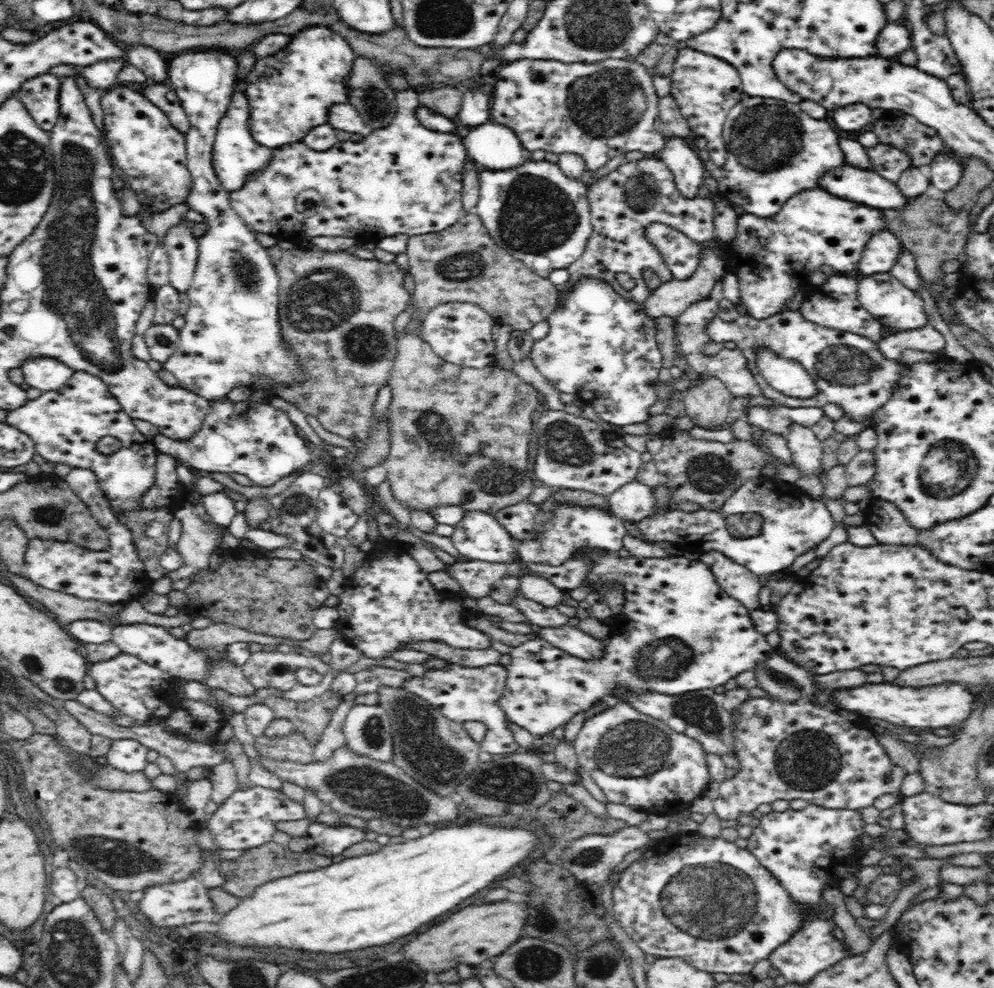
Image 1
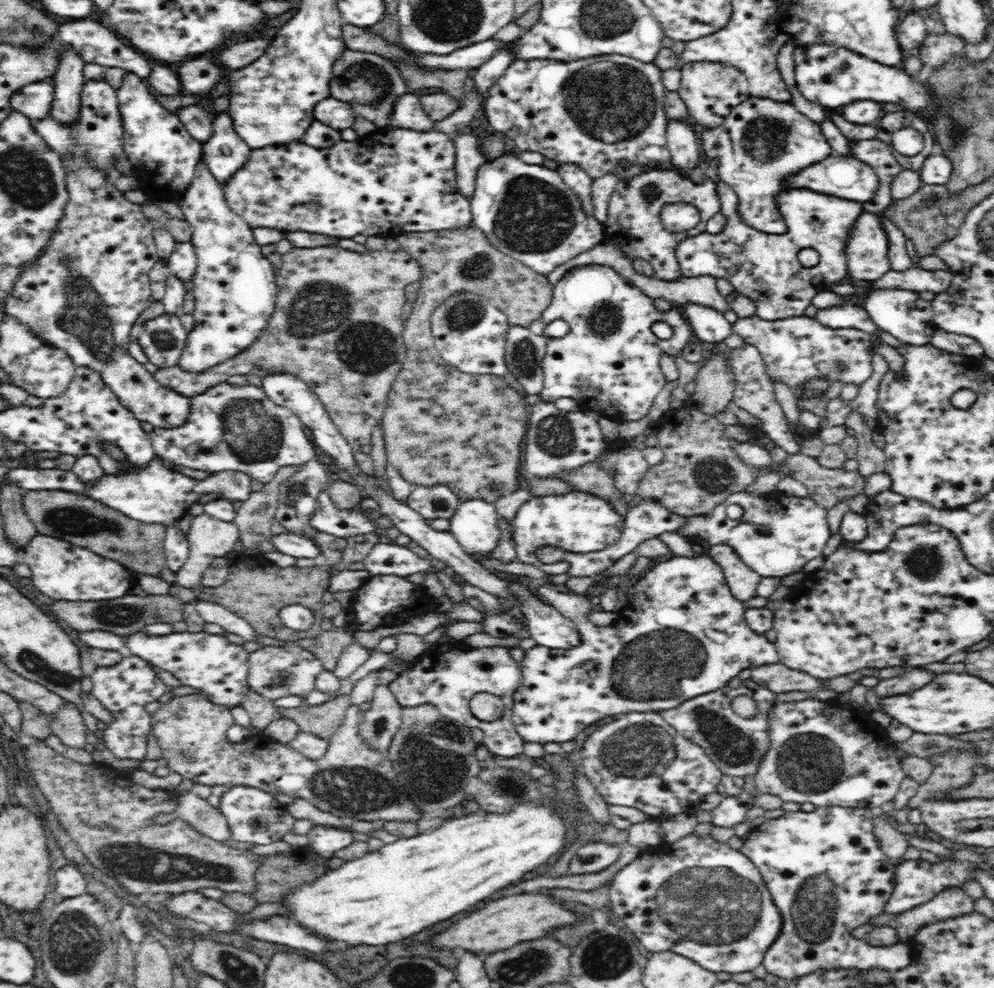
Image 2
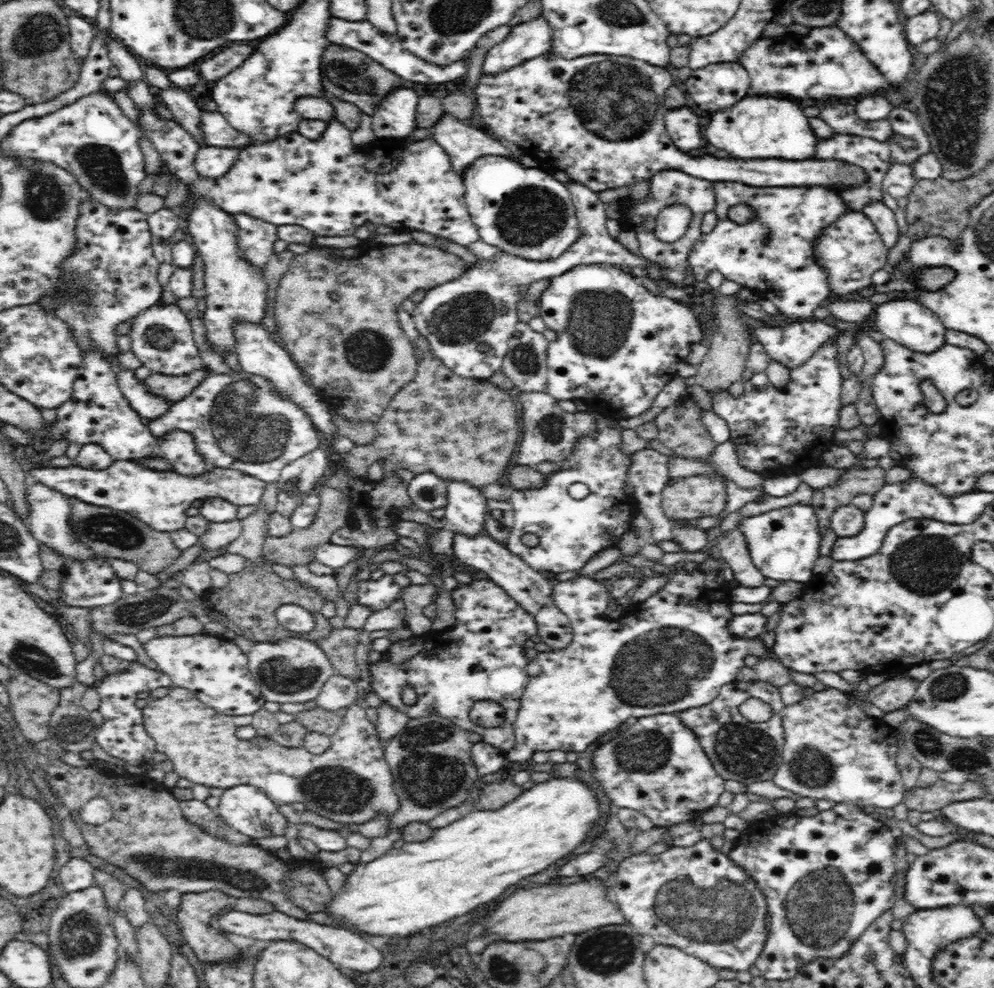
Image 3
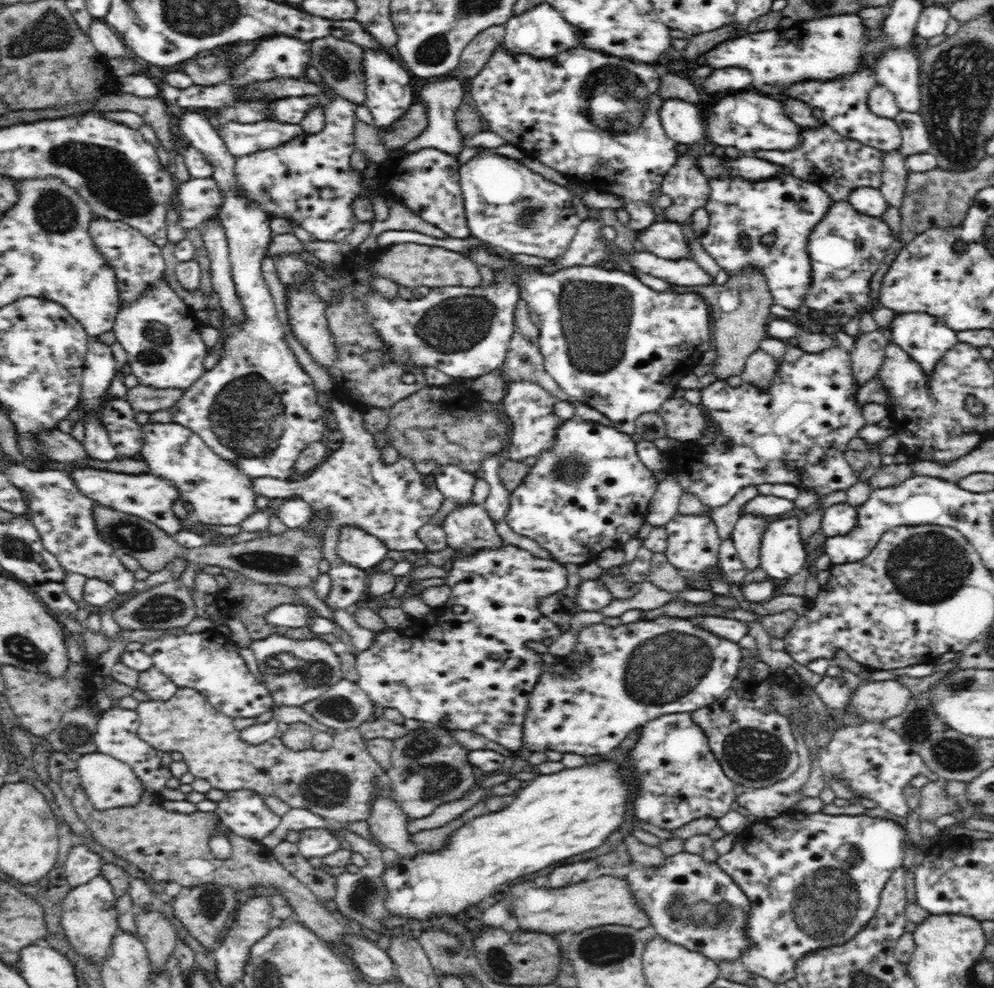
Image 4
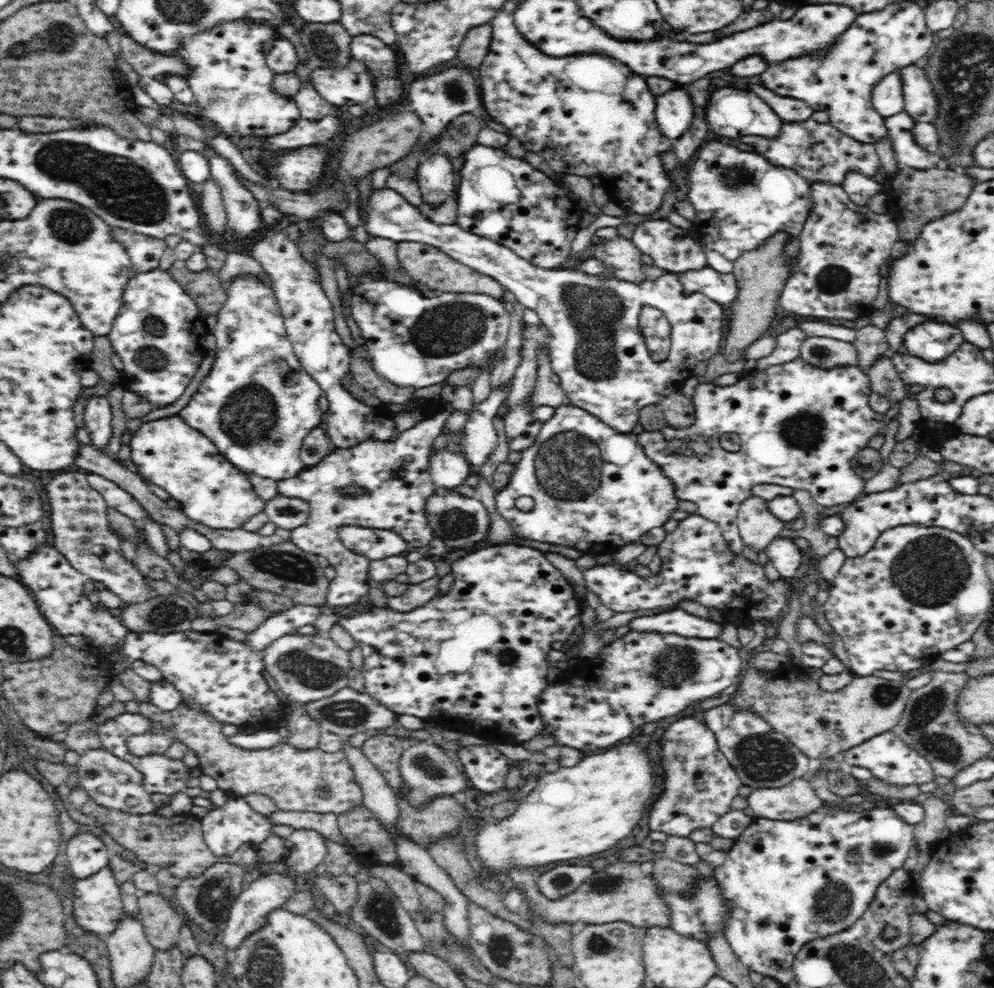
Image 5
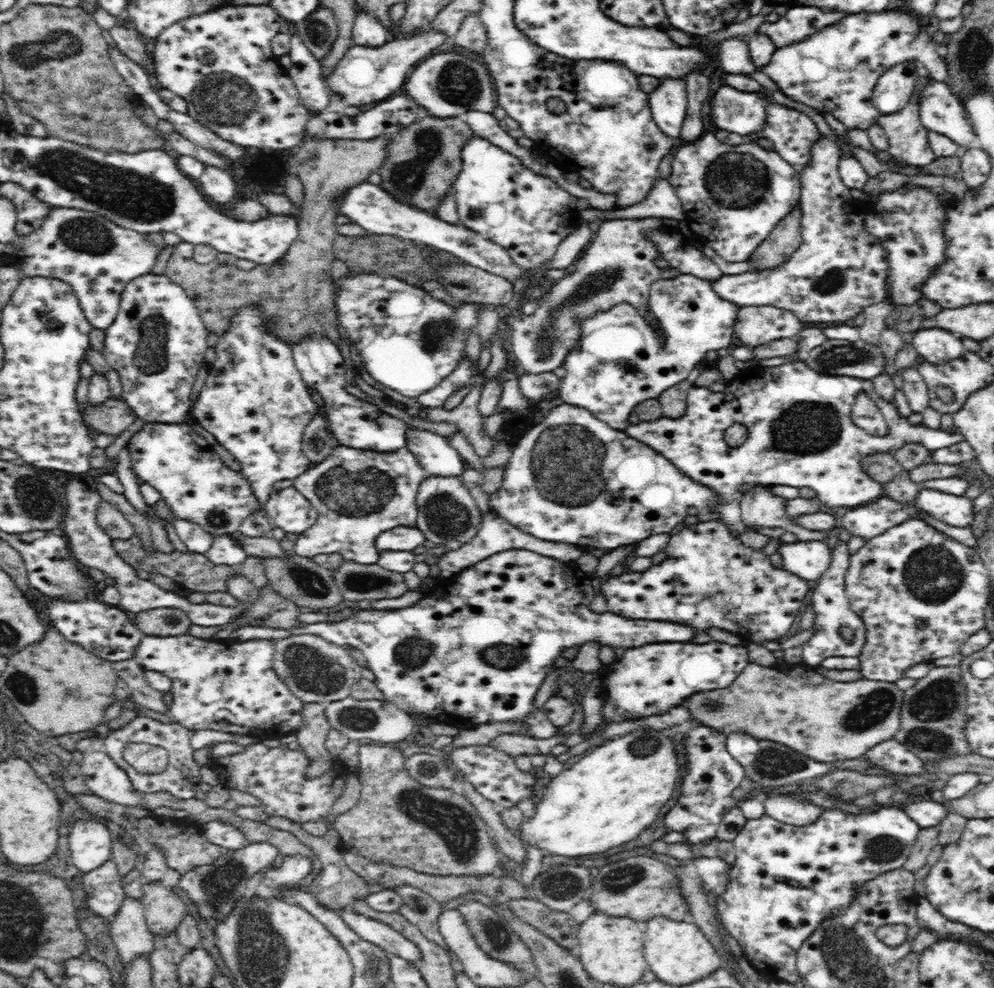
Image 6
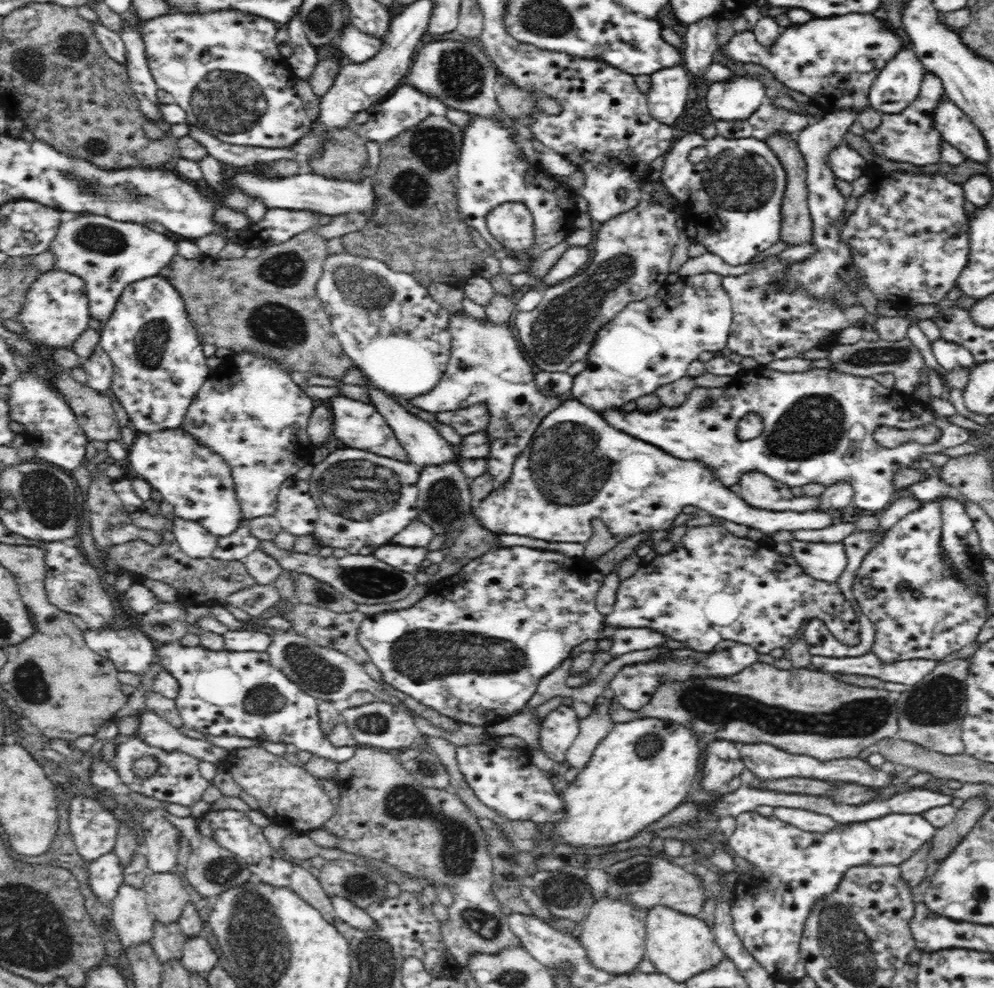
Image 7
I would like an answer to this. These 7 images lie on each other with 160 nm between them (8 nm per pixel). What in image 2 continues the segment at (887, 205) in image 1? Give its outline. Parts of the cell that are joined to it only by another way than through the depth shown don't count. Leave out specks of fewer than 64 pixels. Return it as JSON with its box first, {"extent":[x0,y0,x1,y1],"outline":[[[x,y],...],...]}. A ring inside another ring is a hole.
{"extent":[784,155,879,203],"outline":[[[852,155],[830,156],[818,166],[814,164],[810,168],[804,168],[798,176],[788,180],[784,188],[812,188],[814,192],[820,192],[824,195],[866,203],[875,198],[876,191],[879,188],[879,177],[868,164],[856,157],[852,158]]]}

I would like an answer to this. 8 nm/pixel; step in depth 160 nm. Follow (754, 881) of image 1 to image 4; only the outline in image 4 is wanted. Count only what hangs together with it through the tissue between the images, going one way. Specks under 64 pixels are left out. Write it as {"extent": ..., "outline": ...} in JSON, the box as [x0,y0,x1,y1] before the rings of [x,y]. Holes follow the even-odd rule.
{"extent":[625,851,750,961],"outline":[[[686,851],[664,857],[659,867],[644,867],[642,870],[632,870],[625,879],[631,893],[635,896],[639,907],[647,914],[650,924],[654,926],[656,936],[678,944],[692,952],[702,952],[704,956],[714,961],[735,960],[750,948],[747,936],[746,918],[750,910],[750,899],[734,882],[734,879],[722,871],[717,861],[706,862],[701,854]]]}

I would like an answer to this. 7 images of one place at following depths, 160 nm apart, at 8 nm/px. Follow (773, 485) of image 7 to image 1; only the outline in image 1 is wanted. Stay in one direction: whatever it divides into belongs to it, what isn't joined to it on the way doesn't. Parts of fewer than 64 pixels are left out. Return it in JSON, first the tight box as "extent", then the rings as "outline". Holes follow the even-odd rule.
{"extent":[700,552,763,611],"outline":[[[721,552],[701,553],[700,560],[711,568],[716,582],[726,590],[728,596],[739,600],[749,611],[761,608],[758,592],[763,583],[757,575]]]}

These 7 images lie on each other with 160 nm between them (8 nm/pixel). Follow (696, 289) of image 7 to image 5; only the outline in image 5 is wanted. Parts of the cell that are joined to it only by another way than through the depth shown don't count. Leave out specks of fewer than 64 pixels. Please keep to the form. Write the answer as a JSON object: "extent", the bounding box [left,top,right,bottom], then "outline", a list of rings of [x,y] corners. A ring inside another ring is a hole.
{"extent":[365,187,724,433],"outline":[[[385,187],[374,190],[367,207],[365,230],[372,237],[390,239],[398,243],[423,243],[438,248],[445,255],[462,264],[491,276],[504,288],[510,290],[518,300],[518,305],[536,312],[541,324],[548,329],[547,352],[553,373],[560,377],[559,385],[568,395],[570,404],[588,411],[592,416],[604,421],[608,426],[621,433],[631,433],[639,422],[639,414],[650,404],[659,404],[675,391],[681,390],[685,380],[692,376],[695,364],[706,361],[721,353],[723,344],[724,310],[722,305],[710,300],[701,292],[686,292],[675,273],[666,272],[654,280],[640,284],[620,280],[602,279],[598,275],[573,269],[572,264],[564,267],[542,268],[520,258],[512,250],[475,233],[464,231],[457,223],[437,224],[426,219],[418,207],[409,204],[398,192]],[[643,307],[654,307],[664,314],[671,326],[671,347],[668,356],[660,362],[651,357],[645,346],[646,335],[639,325]]]}

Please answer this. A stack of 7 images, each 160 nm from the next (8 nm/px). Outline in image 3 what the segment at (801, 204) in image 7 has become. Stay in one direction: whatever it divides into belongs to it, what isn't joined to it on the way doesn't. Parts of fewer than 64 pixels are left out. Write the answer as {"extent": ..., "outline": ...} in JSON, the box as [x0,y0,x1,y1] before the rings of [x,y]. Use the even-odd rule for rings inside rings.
{"extent":[695,286,759,393],"outline":[[[742,286],[738,294],[732,294],[732,296],[722,295],[713,300],[713,320],[714,324],[716,324],[716,332],[712,336],[708,352],[696,367],[695,384],[712,393],[728,390],[731,384],[742,379],[742,372],[745,370],[748,351],[752,344],[750,343],[752,333],[748,332],[748,326],[742,320],[740,311],[737,310],[737,305],[740,301],[757,302],[759,299],[759,296],[753,290]]]}

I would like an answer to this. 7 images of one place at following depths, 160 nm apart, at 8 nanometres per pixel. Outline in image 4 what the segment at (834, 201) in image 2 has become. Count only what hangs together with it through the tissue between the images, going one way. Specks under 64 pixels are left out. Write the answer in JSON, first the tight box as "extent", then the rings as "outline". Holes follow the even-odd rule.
{"extent":[698,172,833,311],"outline":[[[788,172],[772,180],[726,180],[726,177],[708,180],[711,192],[704,208],[711,221],[708,230],[698,235],[704,251],[729,276],[750,266],[757,268],[765,276],[774,304],[797,311],[804,305],[812,280],[807,239],[812,228],[824,219],[833,206],[832,198],[820,186]],[[766,234],[776,235],[772,246],[765,246],[761,242]]]}

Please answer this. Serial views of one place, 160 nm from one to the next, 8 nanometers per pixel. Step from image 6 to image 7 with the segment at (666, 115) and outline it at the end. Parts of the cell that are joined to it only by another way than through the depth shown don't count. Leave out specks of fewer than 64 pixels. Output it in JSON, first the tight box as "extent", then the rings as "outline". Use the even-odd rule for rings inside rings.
{"extent":[646,65,693,127],"outline":[[[681,65],[672,66],[651,74],[650,88],[646,94],[652,117],[671,127],[683,115],[693,86],[692,76],[684,68]]]}

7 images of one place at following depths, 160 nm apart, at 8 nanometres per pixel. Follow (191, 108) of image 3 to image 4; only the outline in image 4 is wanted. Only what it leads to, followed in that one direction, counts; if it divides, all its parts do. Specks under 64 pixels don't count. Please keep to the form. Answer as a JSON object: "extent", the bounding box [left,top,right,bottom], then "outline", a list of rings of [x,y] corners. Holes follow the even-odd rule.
{"extent":[149,109,328,480],"outline":[[[182,109],[178,117],[178,132],[188,140],[190,146],[204,154],[213,167],[213,180],[224,194],[219,218],[226,232],[231,262],[232,279],[236,285],[236,295],[240,297],[246,319],[240,324],[233,324],[223,314],[225,347],[220,350],[220,358],[212,370],[207,370],[196,382],[183,390],[180,400],[170,408],[153,412],[149,416],[150,423],[178,423],[195,432],[218,457],[230,461],[246,476],[252,479],[270,477],[280,480],[293,478],[294,465],[308,444],[320,440],[328,430],[325,411],[316,403],[317,389],[312,378],[304,371],[296,355],[291,351],[284,327],[276,317],[274,299],[262,277],[262,259],[266,256],[269,245],[274,237],[270,227],[271,218],[268,213],[242,197],[236,181],[236,157],[228,152],[222,137],[210,125],[204,115]]]}

